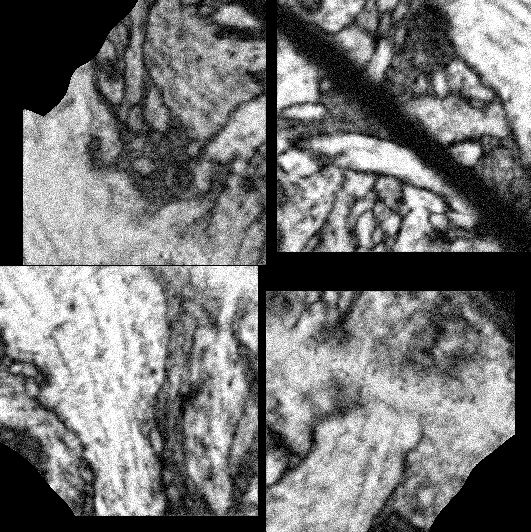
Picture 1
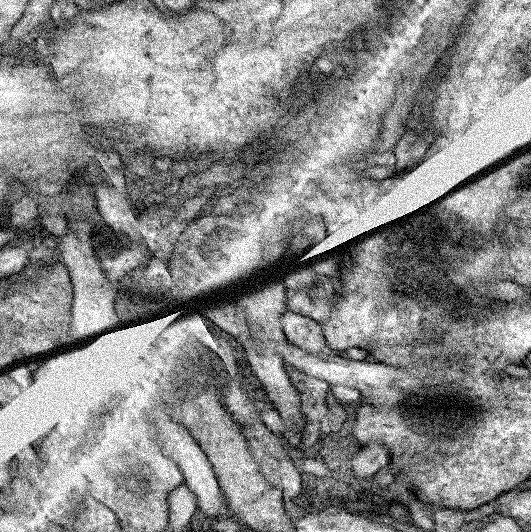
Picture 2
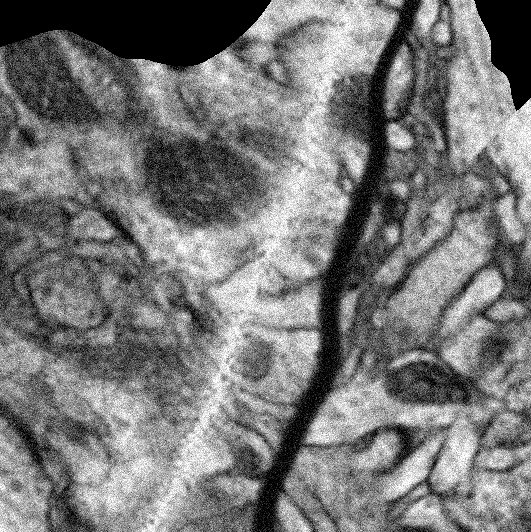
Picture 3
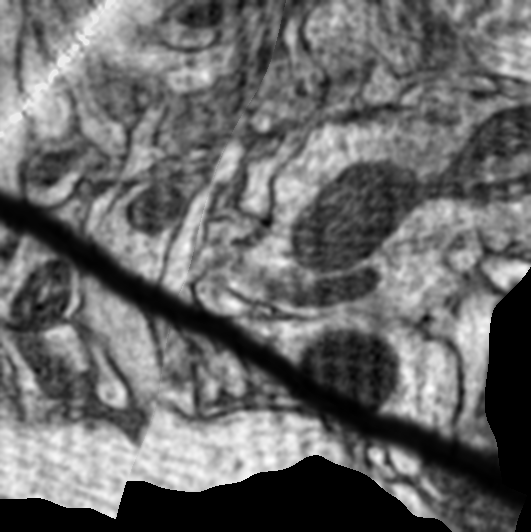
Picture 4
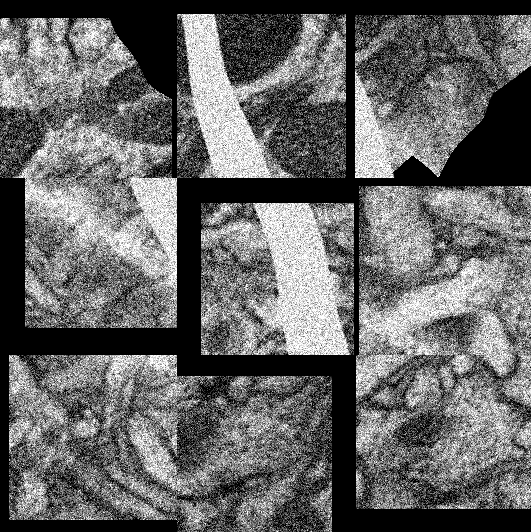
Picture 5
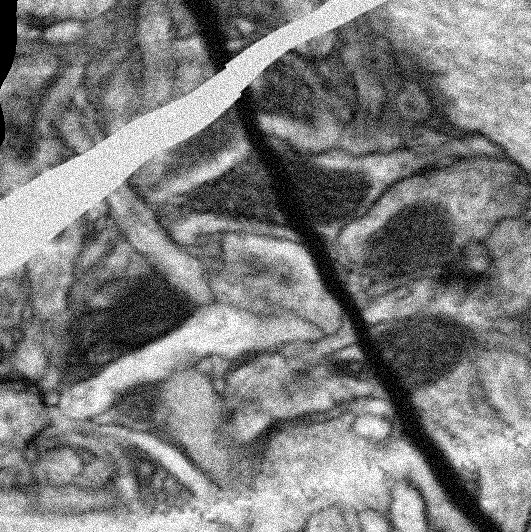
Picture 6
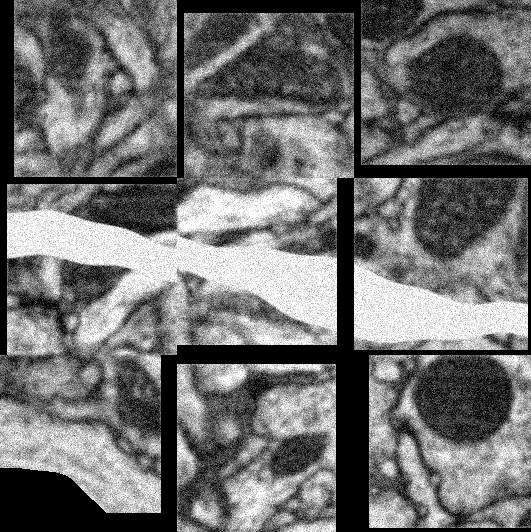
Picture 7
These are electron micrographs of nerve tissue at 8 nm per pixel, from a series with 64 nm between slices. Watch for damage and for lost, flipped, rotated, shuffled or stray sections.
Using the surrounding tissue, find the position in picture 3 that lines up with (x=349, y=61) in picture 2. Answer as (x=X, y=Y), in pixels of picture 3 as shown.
(x=16, y=301)

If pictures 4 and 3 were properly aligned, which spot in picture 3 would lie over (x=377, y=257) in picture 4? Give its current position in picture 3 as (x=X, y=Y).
(x=221, y=137)

